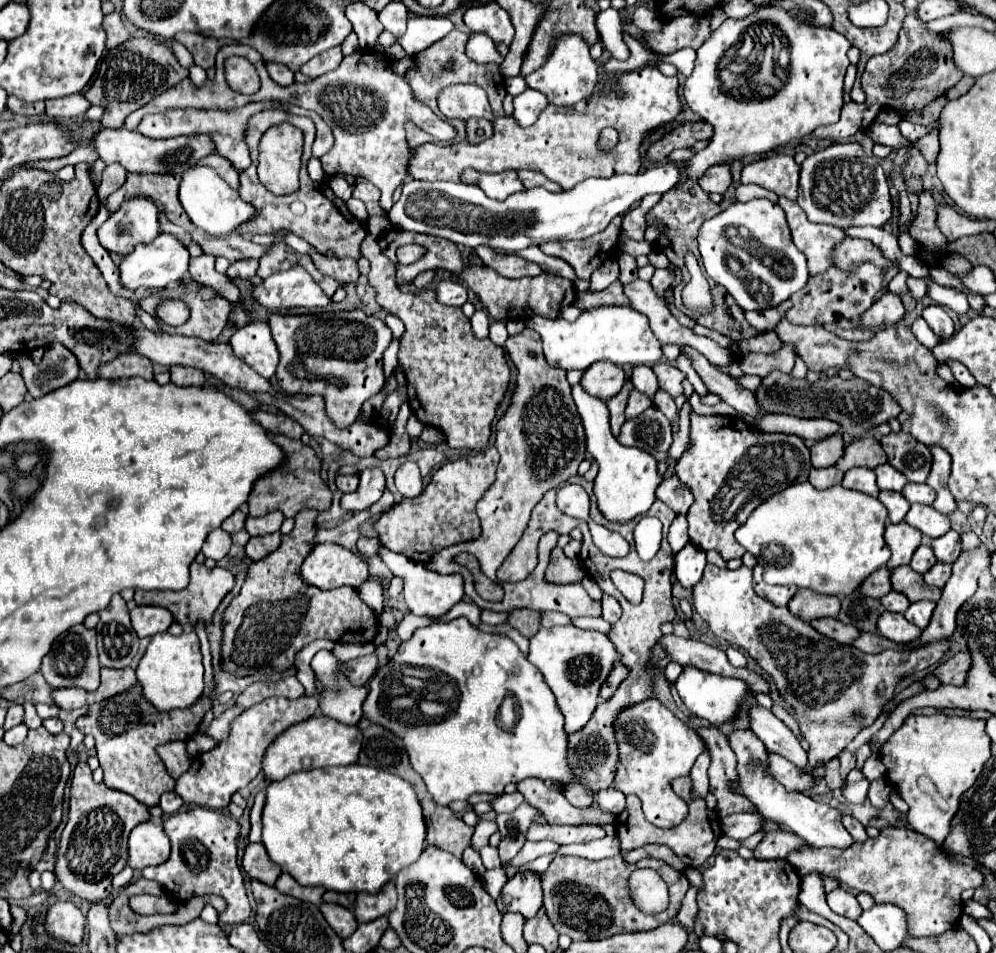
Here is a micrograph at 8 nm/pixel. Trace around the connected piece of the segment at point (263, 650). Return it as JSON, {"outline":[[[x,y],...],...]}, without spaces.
{"outline":[[[300,511],[296,515],[296,525],[292,533],[282,535],[280,547],[270,553],[266,559],[260,561],[250,561],[248,563],[248,573],[244,579],[244,585],[238,593],[238,597],[232,599],[232,603],[226,607],[222,615],[222,625],[224,625],[224,637],[222,637],[222,669],[252,669],[254,671],[286,671],[294,667],[294,657],[300,649],[304,649],[310,641],[316,639],[330,639],[334,643],[370,643],[374,641],[378,633],[378,621],[374,611],[360,599],[358,591],[354,587],[338,587],[338,589],[318,589],[312,585],[306,585],[300,579],[300,565],[308,557],[308,553],[314,547],[314,535],[316,535],[316,517],[320,511]]]}

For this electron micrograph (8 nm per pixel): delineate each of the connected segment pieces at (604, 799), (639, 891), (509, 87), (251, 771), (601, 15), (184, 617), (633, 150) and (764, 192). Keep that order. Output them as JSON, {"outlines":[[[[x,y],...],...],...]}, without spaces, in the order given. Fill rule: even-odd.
{"outlines":[[[[614,787],[606,789],[606,791],[598,791],[594,797],[596,797],[594,805],[600,807],[602,811],[608,811],[608,813],[614,813],[614,815],[624,811],[624,793],[616,791]]],[[[638,869],[632,873],[630,891],[644,913],[660,913],[668,907],[668,887],[652,869]]],[[[516,75],[516,77],[512,77],[512,79],[506,79],[504,85],[506,85],[506,91],[508,91],[512,97],[518,95],[518,93],[522,93],[522,91],[526,89],[526,81],[524,81],[522,75]]],[[[317,680],[315,682],[317,693],[312,697],[302,697],[296,701],[284,697],[270,697],[238,715],[238,719],[230,725],[228,739],[220,741],[212,751],[194,757],[190,769],[176,781],[176,793],[184,799],[184,803],[196,803],[210,809],[226,807],[230,803],[230,797],[236,791],[244,789],[262,771],[262,759],[270,743],[290,725],[306,721],[316,713],[323,687]]],[[[612,7],[606,11],[598,11],[596,15],[596,29],[600,31],[600,41],[606,51],[610,51],[612,57],[624,61],[628,59],[630,51],[622,39],[622,21],[618,17],[618,11]]],[[[192,563],[190,565],[190,585],[184,589],[184,591],[136,591],[134,593],[134,601],[138,605],[160,605],[160,607],[166,607],[174,619],[186,629],[188,627],[194,627],[198,621],[204,621],[208,623],[212,613],[216,611],[216,607],[220,605],[220,601],[224,599],[224,595],[234,587],[234,575],[228,571],[228,569],[222,569],[222,567],[214,567],[214,569],[208,569],[204,563]]],[[[644,67],[640,71],[616,75],[616,85],[608,93],[594,93],[588,99],[572,107],[548,105],[538,121],[526,129],[518,127],[512,117],[494,117],[485,91],[476,85],[452,85],[440,93],[440,113],[448,119],[484,117],[492,123],[494,135],[482,143],[470,143],[468,139],[444,147],[424,143],[410,149],[406,171],[414,179],[424,181],[460,181],[460,173],[468,167],[484,173],[500,173],[506,169],[534,169],[544,173],[550,181],[562,189],[572,189],[576,183],[588,177],[610,177],[618,173],[638,173],[640,169],[640,145],[644,137],[674,121],[682,113],[678,99],[678,77],[664,77],[658,67]],[[612,127],[618,131],[618,143],[614,149],[604,151],[598,145],[600,131]]],[[[740,185],[740,187],[736,189],[736,199],[738,199],[738,201],[750,201],[750,199],[760,199],[760,197],[770,199],[772,203],[778,201],[778,197],[776,197],[772,191],[760,187],[760,185]]]]}

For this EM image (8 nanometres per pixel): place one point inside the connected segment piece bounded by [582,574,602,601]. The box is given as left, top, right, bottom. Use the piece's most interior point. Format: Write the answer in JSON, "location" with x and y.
{"location":[590,585]}

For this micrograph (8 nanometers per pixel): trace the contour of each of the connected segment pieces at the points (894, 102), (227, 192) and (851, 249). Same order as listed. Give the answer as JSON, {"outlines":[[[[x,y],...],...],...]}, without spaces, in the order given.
{"outlines":[[[[908,13],[896,47],[890,53],[874,55],[872,59],[868,59],[864,67],[862,73],[862,89],[866,93],[864,107],[853,101],[845,103],[840,121],[834,125],[818,127],[814,135],[820,139],[846,139],[858,131],[866,131],[886,105],[902,107],[906,111],[920,111],[926,103],[944,95],[944,91],[954,87],[964,75],[952,63],[952,45],[948,43],[948,39],[944,39],[944,35],[948,35],[948,31],[942,33],[928,31],[916,13]]],[[[196,165],[182,173],[178,199],[180,199],[186,215],[190,217],[190,221],[210,235],[234,233],[236,227],[242,225],[242,221],[248,221],[250,217],[256,215],[256,209],[252,205],[244,203],[236,189],[228,187],[228,183],[224,183],[224,179],[220,179],[220,175],[216,175],[216,171],[212,171],[212,167],[204,167],[204,165]]],[[[846,237],[844,243],[840,243],[840,247],[836,247],[836,263],[840,269],[852,269],[854,265],[862,263],[862,261],[872,261],[878,267],[884,269],[892,269],[894,265],[880,253],[880,249],[866,239],[852,239]]]]}

